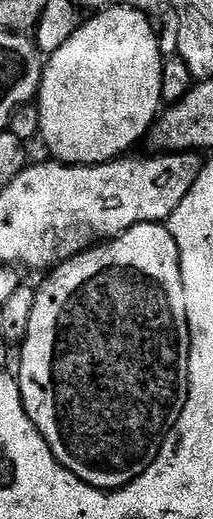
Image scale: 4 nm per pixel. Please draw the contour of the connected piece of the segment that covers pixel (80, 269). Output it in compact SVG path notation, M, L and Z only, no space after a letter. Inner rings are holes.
M165 223L137 224L120 233L113 240L95 244L57 265L49 273L50 276L42 285L36 288L36 306L32 306L32 323L28 326L26 339L20 345L22 361L18 364L16 379L20 398L28 418L40 430L44 442L52 450L52 454L76 478L88 482L93 488L113 490L130 484L160 454L162 443L166 436L176 426L180 414L184 410L184 402L188 398L186 379L188 378L188 358L190 357L190 327L186 317L186 303L184 302L184 282L180 274L180 254L176 246L176 238L172 238L169 227Z

